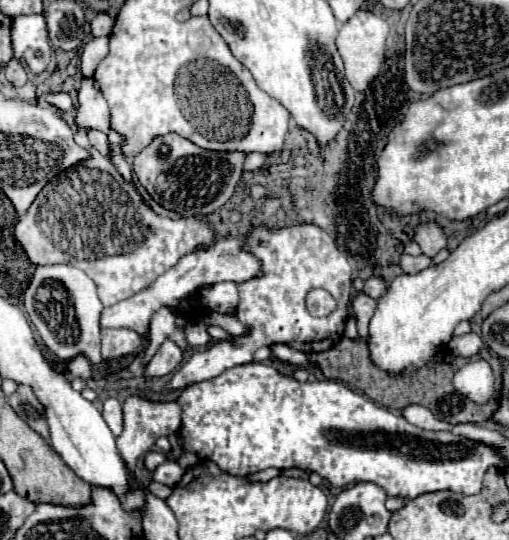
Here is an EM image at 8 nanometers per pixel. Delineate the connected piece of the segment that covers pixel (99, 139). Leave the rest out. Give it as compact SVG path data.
M88 130L88 138L90 138L92 146L94 146L100 154L106 156L106 152L108 152L108 148L110 148L106 134L102 134L102 132L98 132L98 130Z

